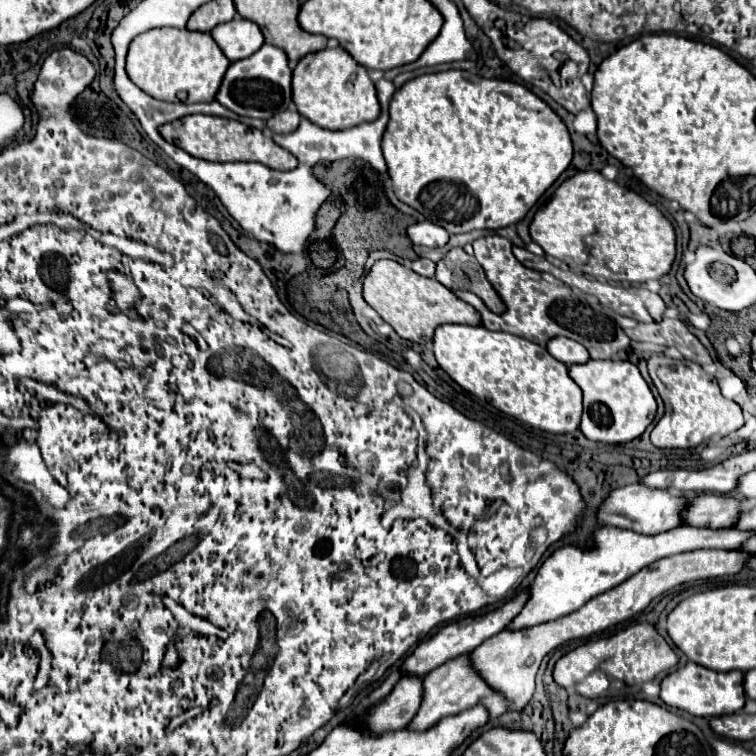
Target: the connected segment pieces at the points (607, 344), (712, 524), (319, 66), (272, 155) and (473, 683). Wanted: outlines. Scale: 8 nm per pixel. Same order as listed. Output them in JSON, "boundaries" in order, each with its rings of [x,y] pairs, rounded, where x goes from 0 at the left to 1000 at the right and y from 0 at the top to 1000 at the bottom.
{"boundaries":[[[[639,312],[626,320],[628,341],[639,352],[644,370],[660,389],[660,394],[668,399],[668,415],[652,415],[636,394],[631,394],[626,386],[602,386],[610,397],[626,402],[639,421],[639,431],[647,437],[663,437],[681,444],[692,444],[700,452],[708,452],[713,458],[721,458],[734,444],[750,444],[755,450],[763,450],[771,455],[782,474],[811,474],[819,463],[827,463],[832,458],[832,447],[824,439],[824,434],[803,418],[803,407],[787,397],[787,392],[771,389],[763,381],[745,378],[745,376],[729,376],[724,373],[710,357],[694,354],[676,333],[676,320],[663,312]]],[[[925,653],[903,680],[906,693],[925,698],[970,698],[978,690],[980,664],[959,653]]],[[[430,63],[401,74],[388,90],[385,119],[396,151],[433,172],[491,161],[504,148],[496,114],[488,106],[485,93],[475,87],[454,63]]],[[[253,151],[253,153],[237,156],[231,161],[216,164],[210,169],[210,177],[221,188],[229,188],[231,193],[242,196],[253,206],[269,209],[269,212],[282,212],[282,214],[324,212],[324,214],[351,217],[353,222],[361,222],[361,225],[388,225],[393,220],[393,209],[385,201],[366,193],[353,177],[348,177],[340,169],[329,169],[313,159],[303,159],[303,156]]],[[[620,865],[618,868],[607,868],[607,873],[594,873],[591,878],[575,884],[575,889],[567,889],[560,897],[560,926],[557,926],[557,934],[554,934],[549,950],[538,958],[538,966],[549,966],[549,968],[567,966],[583,950],[599,947],[604,942],[626,937],[631,931],[644,937],[649,952],[655,952],[665,942],[671,942],[671,926],[665,926],[665,921],[660,921],[660,915],[652,915],[649,910],[644,910],[644,905],[639,905],[634,892],[623,884]]]]}

